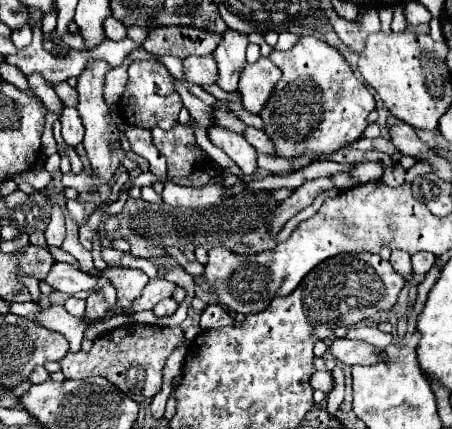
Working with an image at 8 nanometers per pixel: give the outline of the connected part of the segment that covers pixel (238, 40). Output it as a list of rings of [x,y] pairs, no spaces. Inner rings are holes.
[[[228,29],[222,35],[222,41],[214,51],[214,59],[220,69],[218,85],[224,91],[238,91],[240,69],[246,65],[246,61],[244,61],[246,47],[248,47],[248,37],[244,33],[236,33],[236,31]]]

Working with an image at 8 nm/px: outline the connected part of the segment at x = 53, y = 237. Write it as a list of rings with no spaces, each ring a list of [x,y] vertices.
[[[52,205],[52,217],[44,235],[48,247],[60,247],[64,241],[64,215],[60,213],[58,205]]]

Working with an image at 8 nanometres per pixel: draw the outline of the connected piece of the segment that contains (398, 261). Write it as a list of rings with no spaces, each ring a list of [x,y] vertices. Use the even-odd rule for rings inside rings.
[[[394,251],[390,257],[390,265],[396,269],[396,273],[400,273],[406,281],[412,279],[412,265],[410,265],[410,255],[404,251]]]

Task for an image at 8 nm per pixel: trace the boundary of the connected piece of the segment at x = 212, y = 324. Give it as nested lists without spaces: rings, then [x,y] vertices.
[[[208,305],[202,311],[202,317],[200,317],[202,329],[218,329],[218,327],[226,327],[226,325],[232,325],[232,323],[234,323],[234,319],[220,305]]]

